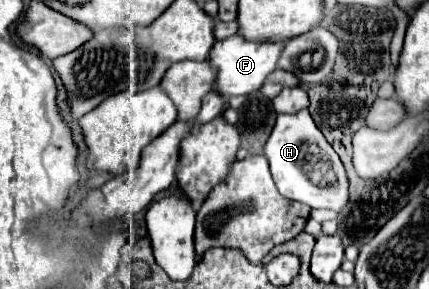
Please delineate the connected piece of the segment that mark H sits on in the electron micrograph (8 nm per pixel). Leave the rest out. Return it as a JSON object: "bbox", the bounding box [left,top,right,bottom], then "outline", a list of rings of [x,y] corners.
{"bbox":[265,109,349,211],"outline":[[[307,109],[293,115],[277,115],[277,123],[265,143],[265,157],[271,167],[273,181],[281,195],[293,201],[307,203],[317,209],[341,211],[349,201],[349,179],[339,155],[327,143],[323,133],[313,123]]]}

